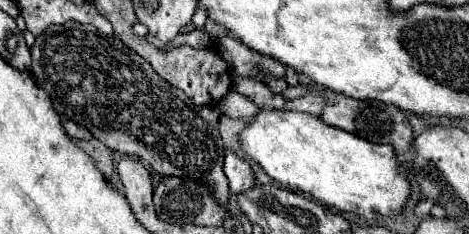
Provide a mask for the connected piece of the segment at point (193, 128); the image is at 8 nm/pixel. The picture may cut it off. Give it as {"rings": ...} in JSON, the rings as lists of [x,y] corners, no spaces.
{"rings":[[[64,22],[50,26],[36,36],[30,52],[34,82],[52,94],[54,108],[64,120],[74,120],[76,124],[86,126],[94,138],[116,152],[142,158],[160,176],[176,174],[204,178],[206,184],[214,188],[216,200],[222,206],[228,204],[230,190],[226,174],[222,172],[224,146],[218,132],[218,120],[222,112],[218,106],[196,106],[182,90],[172,88],[164,78],[160,78],[146,60],[128,50],[120,38],[104,36],[92,24]]]}

